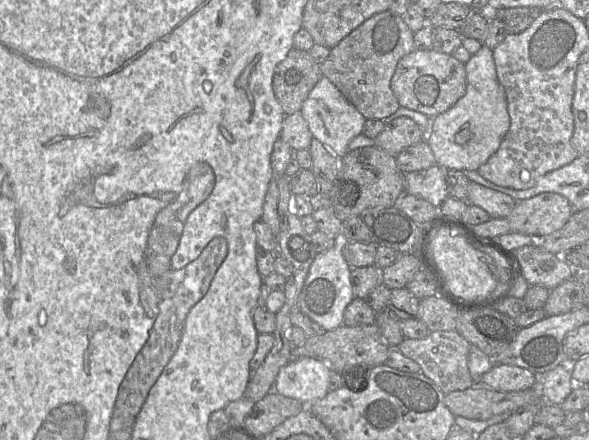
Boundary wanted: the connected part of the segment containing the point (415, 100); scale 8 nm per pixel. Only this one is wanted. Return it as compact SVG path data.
M415 49L399 60L390 86L401 107L433 118L454 106L466 93L465 64L452 54Z

